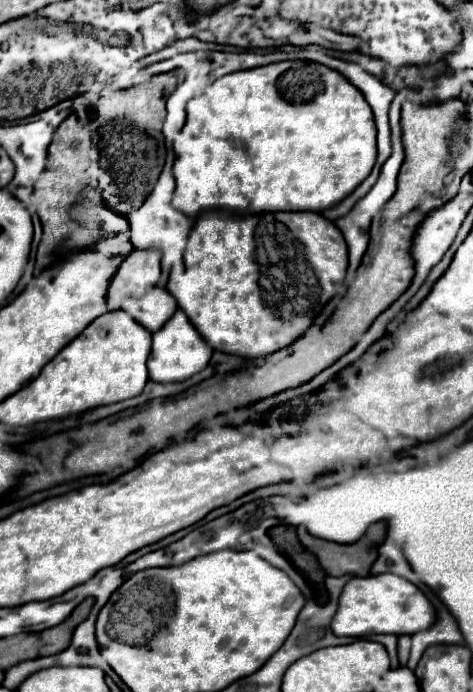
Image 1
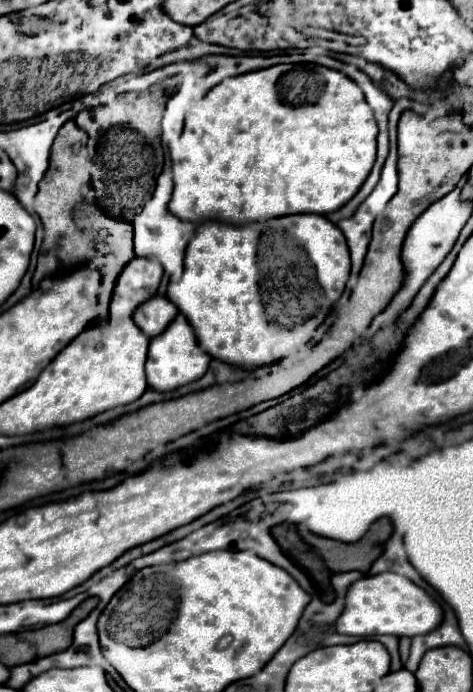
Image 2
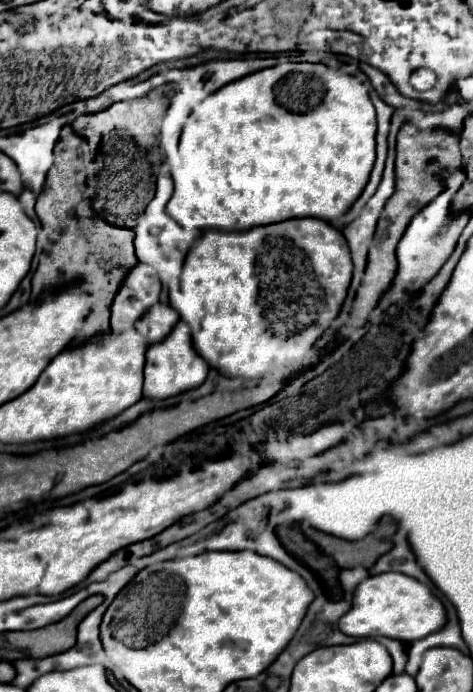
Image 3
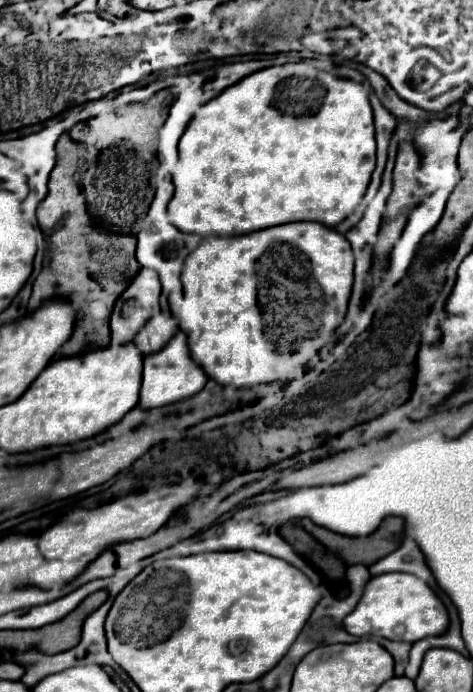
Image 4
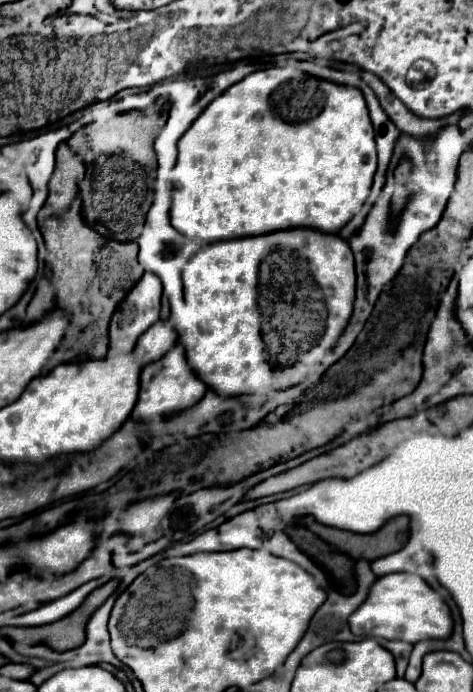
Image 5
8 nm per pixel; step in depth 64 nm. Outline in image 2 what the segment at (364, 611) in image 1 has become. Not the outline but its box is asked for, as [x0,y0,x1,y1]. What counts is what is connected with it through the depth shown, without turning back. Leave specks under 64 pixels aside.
[336,572,442,638]

